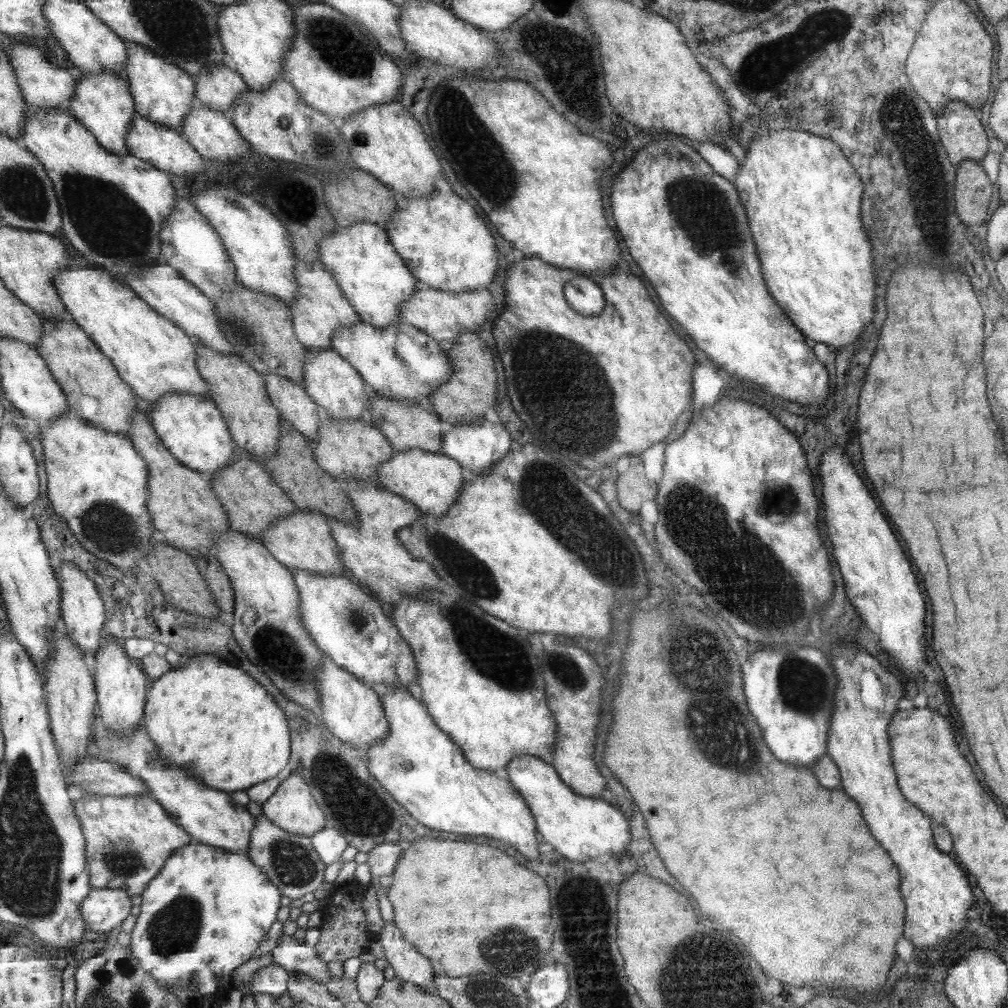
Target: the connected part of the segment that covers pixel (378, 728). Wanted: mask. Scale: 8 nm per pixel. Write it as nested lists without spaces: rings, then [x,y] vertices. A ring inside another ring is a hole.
[[[328,655],[325,656],[324,664],[318,672],[318,687],[322,694],[323,722],[343,742],[367,750],[380,740],[385,740],[392,731],[380,689],[365,685],[364,681],[339,666]]]

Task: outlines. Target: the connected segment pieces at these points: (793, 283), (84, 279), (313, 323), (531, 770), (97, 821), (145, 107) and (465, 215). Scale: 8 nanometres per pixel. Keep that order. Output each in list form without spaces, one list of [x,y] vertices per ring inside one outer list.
[[[767,130],[760,131],[749,143],[743,162],[738,165],[736,177],[733,180],[736,191],[739,193],[740,203],[744,206],[745,212],[749,212],[748,225],[753,228],[753,238],[757,240],[757,252],[761,252],[761,272],[765,272],[765,284],[768,291],[780,305],[785,316],[792,320],[805,338],[811,342],[821,342],[826,346],[833,346],[835,350],[842,348],[857,340],[857,336],[863,332],[865,322],[869,322],[875,314],[873,298],[875,298],[875,276],[869,274],[872,270],[873,256],[868,236],[863,230],[860,217],[860,202],[863,192],[863,184],[860,181],[856,169],[849,164],[848,157],[841,152],[837,143],[820,136],[813,136],[807,132],[797,130]]]
[[[72,262],[68,269],[58,274],[55,279],[57,290],[68,308],[70,319],[85,329],[97,346],[107,355],[116,366],[121,379],[125,380],[133,391],[152,406],[157,405],[169,393],[185,393],[195,397],[209,398],[209,384],[201,376],[197,366],[198,346],[196,339],[165,318],[157,309],[145,302],[133,289],[125,284],[119,284],[111,278],[109,272],[85,268],[77,262]]]
[[[298,260],[296,275],[300,282],[298,298],[289,306],[294,312],[294,327],[298,339],[310,350],[319,348],[320,350],[334,350],[335,333],[344,326],[357,324],[361,319],[360,314],[345,296],[344,290],[335,280],[333,273],[325,268],[321,260],[315,262]]]
[[[528,754],[518,756],[504,771],[504,774],[517,787],[517,792],[524,797],[525,804],[531,809],[536,821],[536,832],[539,834],[541,841],[552,845],[553,849],[556,849],[561,856],[567,856],[569,860],[585,863],[603,854],[619,855],[619,853],[625,851],[629,841],[632,840],[628,818],[624,816],[620,809],[599,797],[583,797],[574,793],[560,779],[559,774],[549,761]]]
[[[87,793],[74,800],[87,844],[92,889],[125,890],[131,897],[145,893],[165,864],[181,848],[190,846],[193,837],[169,816],[153,796],[103,796]]]
[[[129,43],[128,51],[128,64],[125,70],[132,96],[136,100],[138,114],[155,124],[183,133],[181,127],[193,112],[193,101],[197,98],[196,81],[193,76],[172,61],[157,56],[151,48],[143,44]]]
[[[453,190],[443,194],[428,194],[419,198],[406,198],[406,204],[392,216],[386,229],[392,238],[397,252],[407,261],[421,285],[429,284],[433,288],[451,292],[473,292],[477,288],[489,288],[497,280],[499,270],[499,248],[493,232],[477,216],[475,208],[459,198]]]

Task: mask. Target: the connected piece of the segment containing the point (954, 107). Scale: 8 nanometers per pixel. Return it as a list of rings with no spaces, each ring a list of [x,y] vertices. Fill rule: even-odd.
[[[953,100],[937,115],[940,143],[956,167],[964,160],[979,162],[987,154],[987,136],[965,103]]]

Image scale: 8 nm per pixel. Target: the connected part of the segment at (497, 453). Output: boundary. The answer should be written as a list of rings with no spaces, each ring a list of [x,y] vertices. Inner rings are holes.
[[[482,418],[477,423],[454,426],[453,430],[445,433],[441,453],[457,459],[463,465],[466,480],[473,480],[475,476],[490,474],[512,450],[513,438],[507,426],[501,422],[493,424]]]

